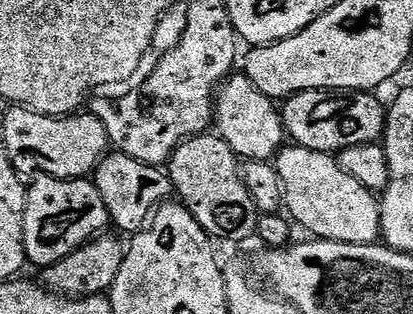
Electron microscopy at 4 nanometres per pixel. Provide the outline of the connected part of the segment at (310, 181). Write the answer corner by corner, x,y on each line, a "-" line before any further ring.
289,144
277,155
275,165
279,180
283,180
284,209
288,217
297,226
299,224
303,229
310,230
314,239
367,246
381,238
378,195
363,188
355,176
347,176
333,154

